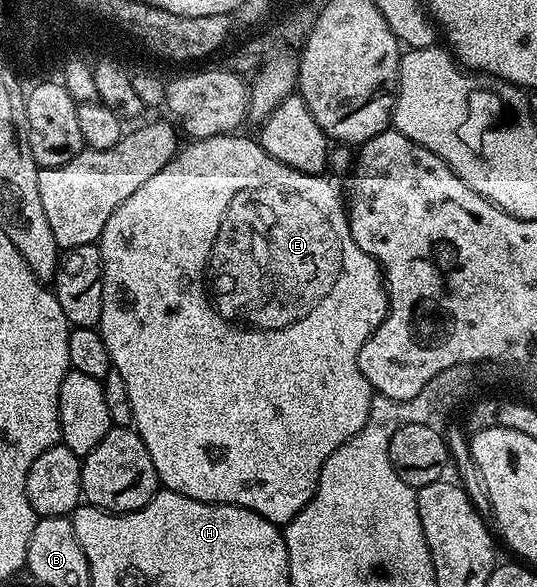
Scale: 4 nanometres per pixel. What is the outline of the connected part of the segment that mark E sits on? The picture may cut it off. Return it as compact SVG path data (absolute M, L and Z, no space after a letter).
M241 135L203 137L194 140L186 149L184 146L177 156L167 163L167 167L163 167L163 171L159 171L159 175L151 175L151 179L147 179L147 183L143 183L143 187L139 187L139 191L135 191L135 195L131 195L131 199L123 199L123 203L119 203L119 207L115 207L111 219L107 219L107 227L103 227L99 238L101 258L103 259L103 315L99 332L101 338L107 343L107 351L113 360L113 368L119 371L119 375L123 375L123 383L127 387L127 395L133 412L132 424L135 426L137 434L143 439L147 451L151 451L151 459L155 463L158 482L164 488L170 489L172 493L181 493L184 497L190 497L203 503L242 505L245 509L255 511L260 517L270 521L272 525L284 527L291 519L295 519L295 515L299 515L299 511L303 511L303 507L312 499L313 492L317 490L317 480L325 460L340 445L347 443L347 439L355 436L367 423L371 399L375 393L370 389L369 381L363 375L363 371L359 371L359 351L363 351L363 343L367 343L369 336L378 329L381 320L388 313L389 295L383 280L381 266L377 264L374 257L361 250L359 243L355 243L355 239L351 235L349 214L346 202L343 200L342 186L340 189L335 182L328 181L328 176L325 175L295 171L291 167L279 163L279 159L267 155L264 147L254 138L252 141L249 137L237 136Z

